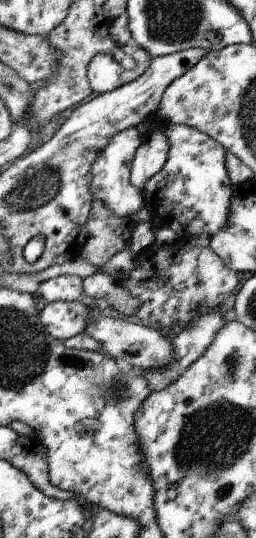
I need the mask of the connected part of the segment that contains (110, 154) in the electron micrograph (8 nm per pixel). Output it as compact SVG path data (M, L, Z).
M135 127L114 133L106 143L106 147L98 153L98 159L90 165L89 193L92 193L93 199L100 201L108 211L112 211L118 217L132 216L144 205L141 191L133 187L129 181L129 166L133 162L138 145L141 145L141 141Z

